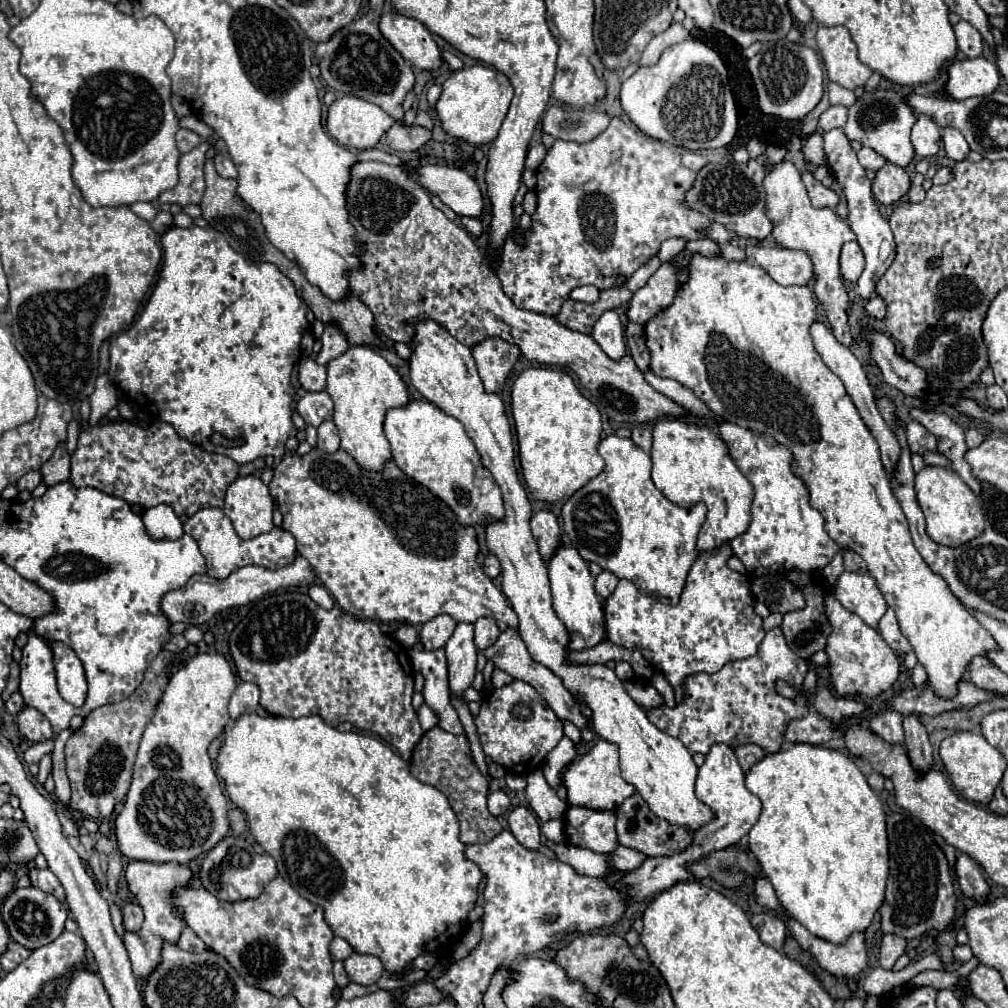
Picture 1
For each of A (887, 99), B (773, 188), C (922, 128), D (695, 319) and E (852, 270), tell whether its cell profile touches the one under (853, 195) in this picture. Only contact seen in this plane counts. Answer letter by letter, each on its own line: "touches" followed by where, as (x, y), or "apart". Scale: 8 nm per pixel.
A: touches (845, 135)
B: touches (851, 229)
C: apart
D: apart
E: touches (864, 261)

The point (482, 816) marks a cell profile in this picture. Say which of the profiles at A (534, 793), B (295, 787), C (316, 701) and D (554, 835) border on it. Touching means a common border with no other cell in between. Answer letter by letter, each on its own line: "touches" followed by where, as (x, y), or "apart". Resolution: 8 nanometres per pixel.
A: apart
B: touches (444, 796)
C: touches (415, 746)
D: apart

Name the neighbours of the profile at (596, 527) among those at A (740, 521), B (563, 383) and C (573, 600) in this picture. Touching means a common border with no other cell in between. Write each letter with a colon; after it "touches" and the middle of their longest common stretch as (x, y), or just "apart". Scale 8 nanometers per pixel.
A: touches (678, 504)
B: touches (598, 473)
C: touches (576, 552)

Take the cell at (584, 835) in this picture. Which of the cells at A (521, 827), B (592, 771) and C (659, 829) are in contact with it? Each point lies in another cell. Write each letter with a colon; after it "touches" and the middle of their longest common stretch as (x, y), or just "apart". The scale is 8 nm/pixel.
A: apart
B: touches (590, 807)
C: touches (615, 827)

